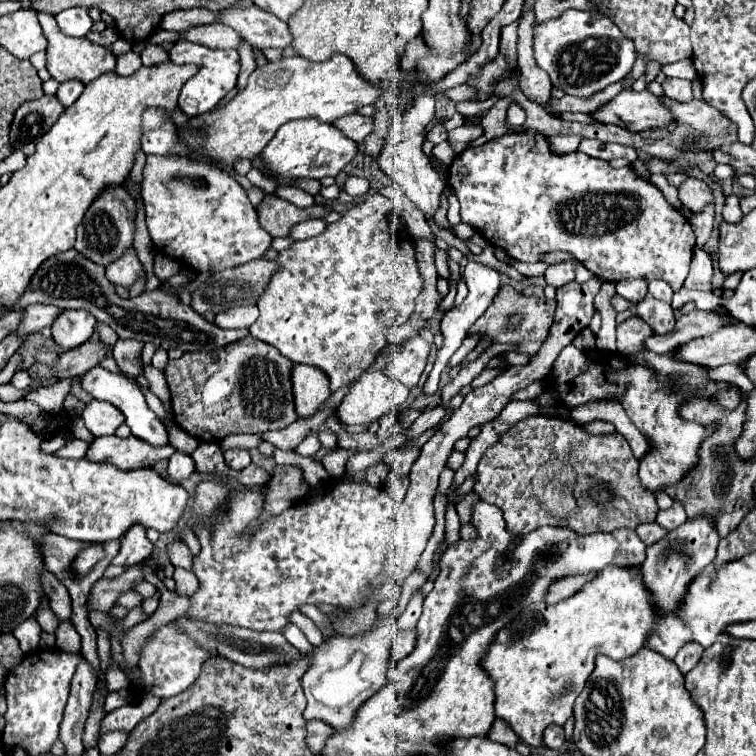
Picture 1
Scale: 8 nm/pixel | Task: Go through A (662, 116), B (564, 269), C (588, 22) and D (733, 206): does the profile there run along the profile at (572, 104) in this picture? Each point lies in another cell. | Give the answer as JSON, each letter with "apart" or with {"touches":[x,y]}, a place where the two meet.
{"A":{"touches":[606,102]},"B":"apart","C":{"touches":[593,93]},"D":"apart"}

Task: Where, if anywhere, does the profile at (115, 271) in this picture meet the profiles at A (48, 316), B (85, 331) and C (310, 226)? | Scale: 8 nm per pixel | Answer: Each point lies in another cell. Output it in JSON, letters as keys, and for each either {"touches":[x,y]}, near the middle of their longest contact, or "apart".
{"A":"apart","B":"apart","C":"apart"}

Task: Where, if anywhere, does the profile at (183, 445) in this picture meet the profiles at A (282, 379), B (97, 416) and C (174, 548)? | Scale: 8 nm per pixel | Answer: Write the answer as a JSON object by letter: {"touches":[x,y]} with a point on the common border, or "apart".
{"A":{"touches":[182,428]},"B":"apart","C":"apart"}

